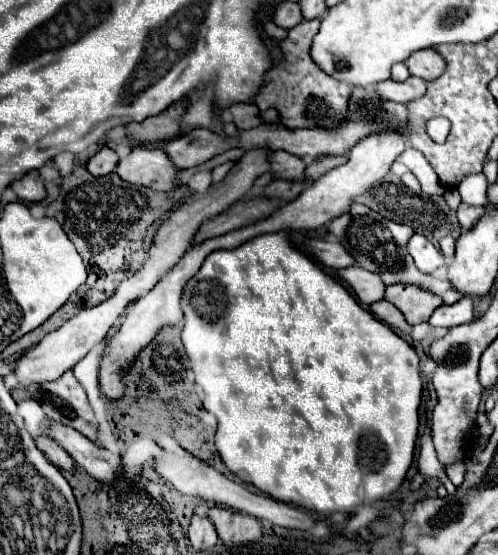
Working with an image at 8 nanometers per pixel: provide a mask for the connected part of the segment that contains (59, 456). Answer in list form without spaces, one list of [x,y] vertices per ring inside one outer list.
[[[35,436],[35,442],[37,442],[39,450],[43,450],[43,454],[49,458],[49,462],[55,464],[57,468],[61,468],[61,470],[65,470],[65,472],[77,470],[77,464],[75,464],[75,460],[71,458],[71,454],[65,452],[55,440],[51,440],[49,436]]]

